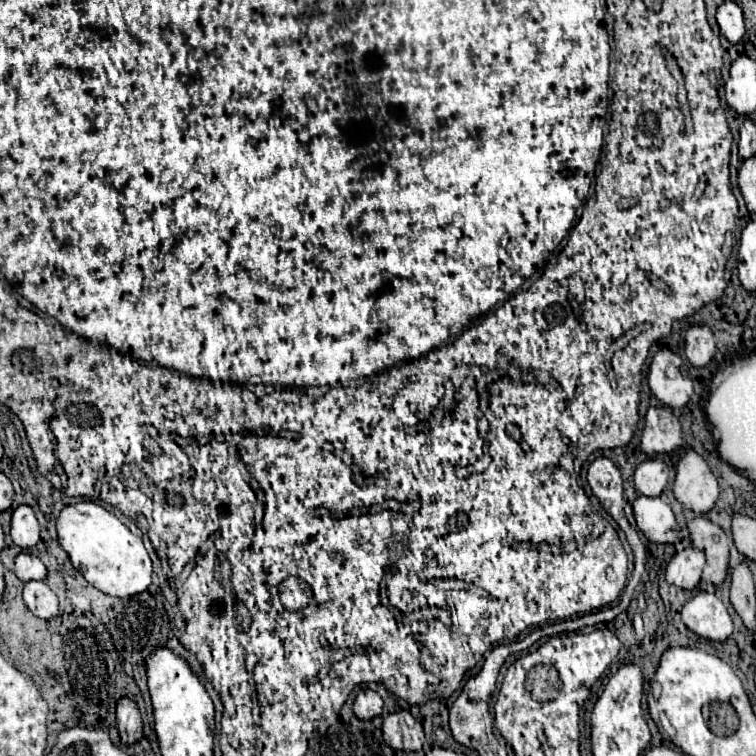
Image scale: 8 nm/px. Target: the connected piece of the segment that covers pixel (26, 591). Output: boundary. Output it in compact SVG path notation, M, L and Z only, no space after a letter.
M29 581L23 587L23 601L29 611L41 619L51 619L57 615L57 595L47 587L45 581Z

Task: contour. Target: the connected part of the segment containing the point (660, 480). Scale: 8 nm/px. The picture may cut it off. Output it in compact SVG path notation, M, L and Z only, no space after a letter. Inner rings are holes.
M647 459L635 469L635 489L647 497L659 497L667 487L669 467L661 459Z

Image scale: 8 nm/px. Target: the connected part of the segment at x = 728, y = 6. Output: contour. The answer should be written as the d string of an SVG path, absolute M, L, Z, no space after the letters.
M725 1L717 9L717 23L721 33L731 45L737 45L743 35L745 35L745 21L743 21L743 11L737 7L733 1Z

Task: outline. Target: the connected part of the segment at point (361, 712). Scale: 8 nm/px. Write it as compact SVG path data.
M365 689L361 691L357 697L355 697L355 703L353 703L353 713L359 717L359 719L373 719L377 715L381 715L381 709L383 709L383 699L379 693L371 691L371 689Z

